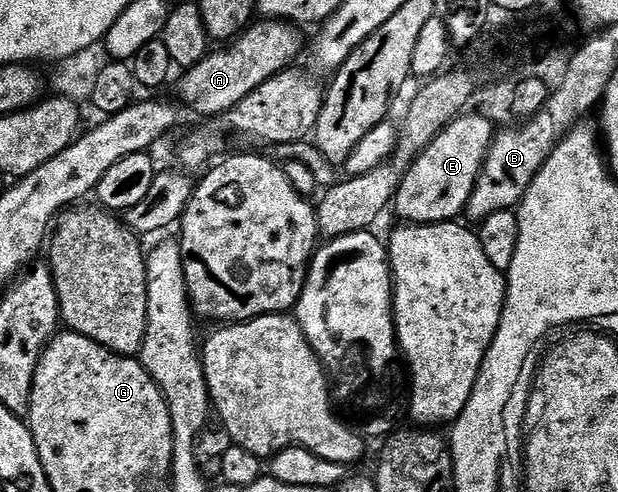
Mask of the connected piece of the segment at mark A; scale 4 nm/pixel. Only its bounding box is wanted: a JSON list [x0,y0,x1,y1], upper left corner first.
[178,19,304,116]

